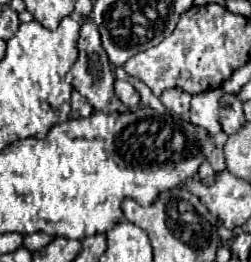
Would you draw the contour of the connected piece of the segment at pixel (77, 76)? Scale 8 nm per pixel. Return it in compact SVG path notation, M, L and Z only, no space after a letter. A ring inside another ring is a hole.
M88 18L82 22L82 28L80 28L80 40L78 40L78 60L76 64L72 66L70 74L72 74L72 86L90 102L90 106L96 110L96 112L104 112L104 114L110 114L110 112L120 112L120 114L126 114L128 108L120 102L120 98L116 98L116 92L114 92L114 74L112 74L112 64L108 60L108 54L104 52L102 48L102 42L100 42L100 34L98 34L98 28L94 26L94 22Z

